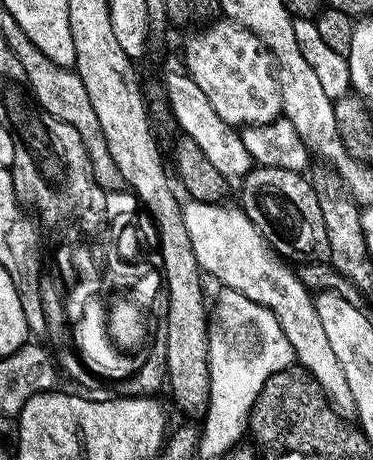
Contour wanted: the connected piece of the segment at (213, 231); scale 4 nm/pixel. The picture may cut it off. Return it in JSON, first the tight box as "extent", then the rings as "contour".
{"extent":[182,200,356,418],"contour":[[[194,200],[182,203],[185,232],[189,232],[189,244],[193,244],[193,256],[197,256],[200,271],[204,275],[212,274],[217,281],[223,282],[219,284],[226,289],[241,292],[241,296],[249,296],[249,300],[269,308],[269,312],[277,316],[277,324],[281,324],[281,332],[285,332],[285,340],[289,340],[293,348],[295,362],[318,380],[319,387],[323,389],[323,394],[335,409],[335,413],[341,418],[344,414],[356,414],[353,396],[349,393],[349,384],[345,380],[345,372],[341,368],[341,363],[337,361],[336,354],[333,353],[333,344],[329,344],[329,336],[325,336],[325,327],[321,325],[321,316],[317,316],[312,291],[303,285],[298,273],[260,236],[259,229],[248,220],[242,209],[238,205],[227,205]]]}

